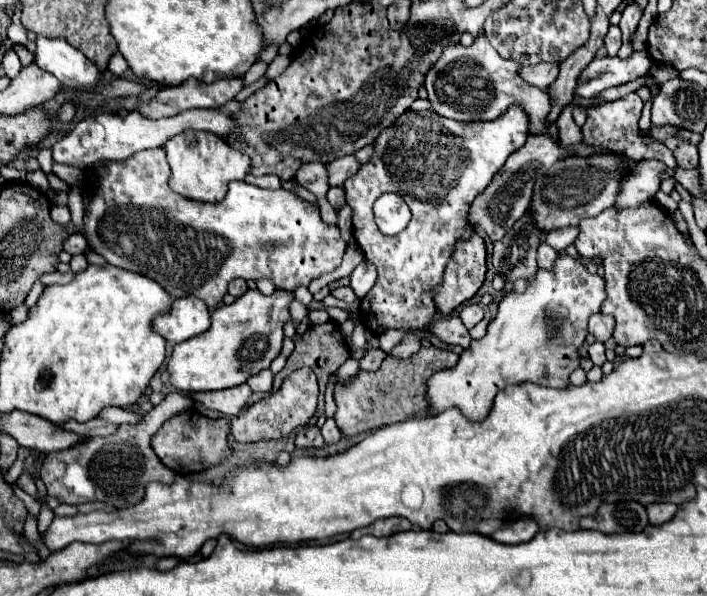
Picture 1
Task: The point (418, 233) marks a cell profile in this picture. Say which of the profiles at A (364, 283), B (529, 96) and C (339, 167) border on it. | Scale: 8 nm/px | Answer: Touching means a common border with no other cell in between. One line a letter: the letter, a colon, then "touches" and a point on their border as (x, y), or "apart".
A: touches (376, 277)
B: touches (486, 120)
C: touches (352, 175)

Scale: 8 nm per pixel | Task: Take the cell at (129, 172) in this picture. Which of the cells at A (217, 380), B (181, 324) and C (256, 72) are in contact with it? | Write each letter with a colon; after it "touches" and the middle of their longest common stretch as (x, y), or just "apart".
A: touches (284, 289)
B: touches (196, 296)
C: apart

